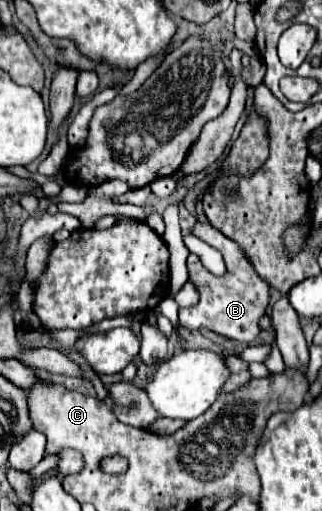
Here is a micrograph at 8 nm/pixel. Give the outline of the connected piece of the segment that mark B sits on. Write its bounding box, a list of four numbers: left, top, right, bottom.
[180,223,270,343]

